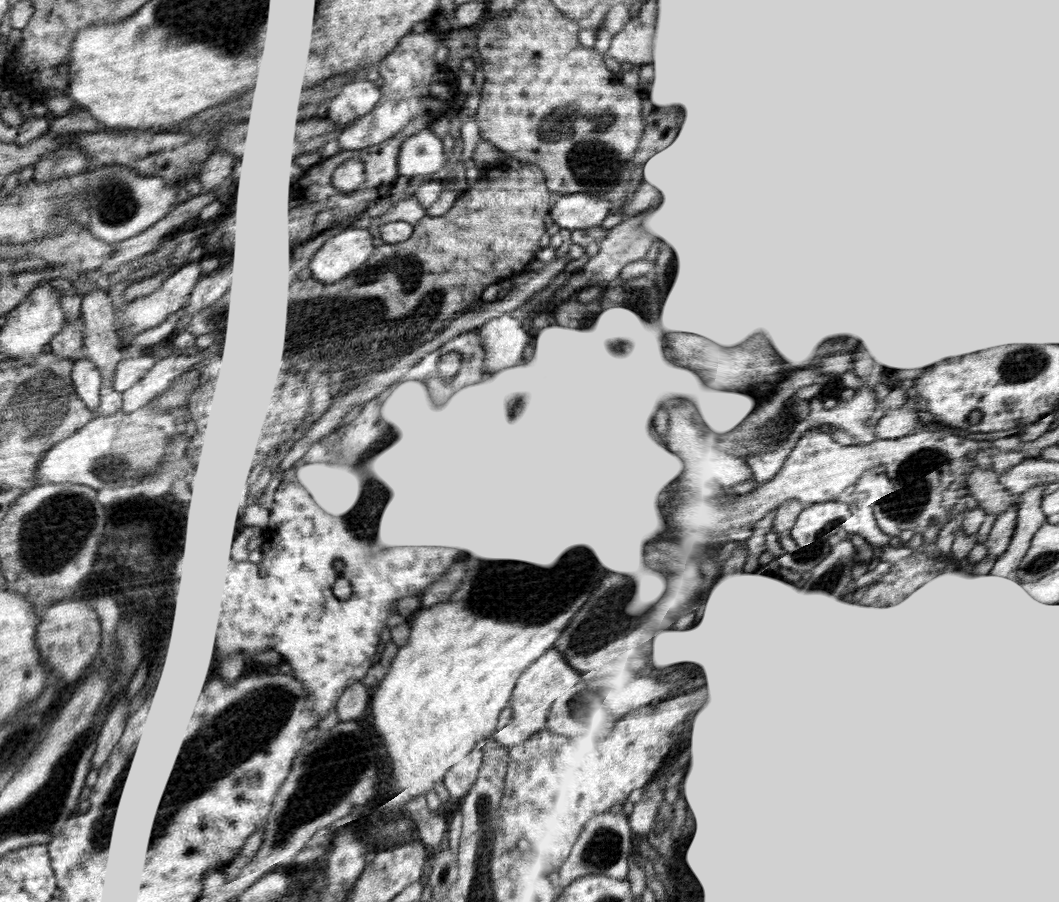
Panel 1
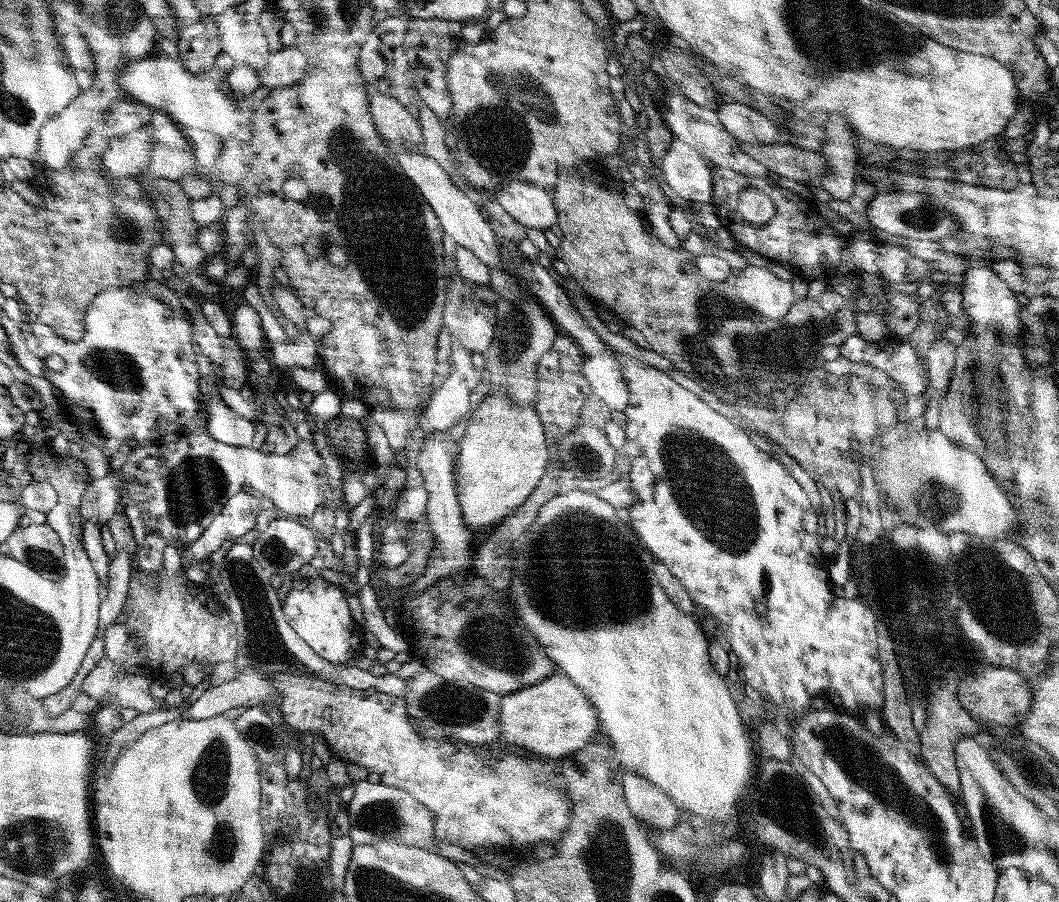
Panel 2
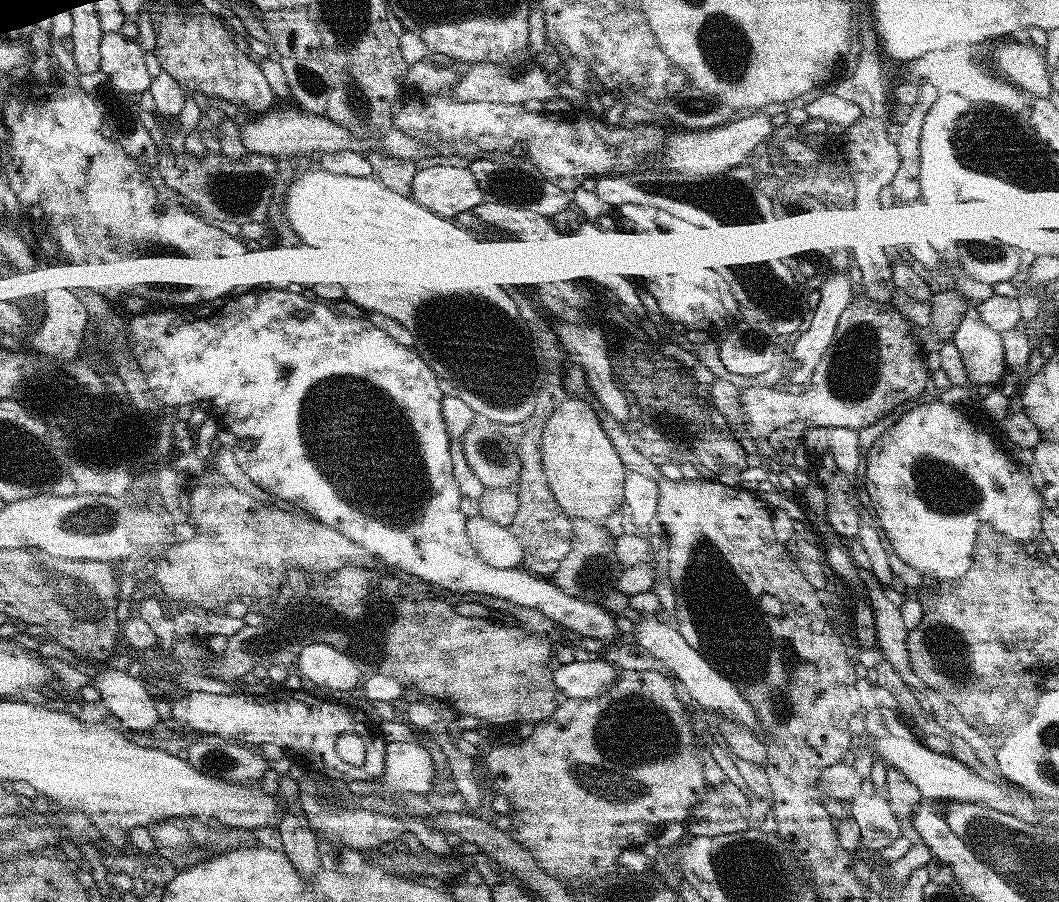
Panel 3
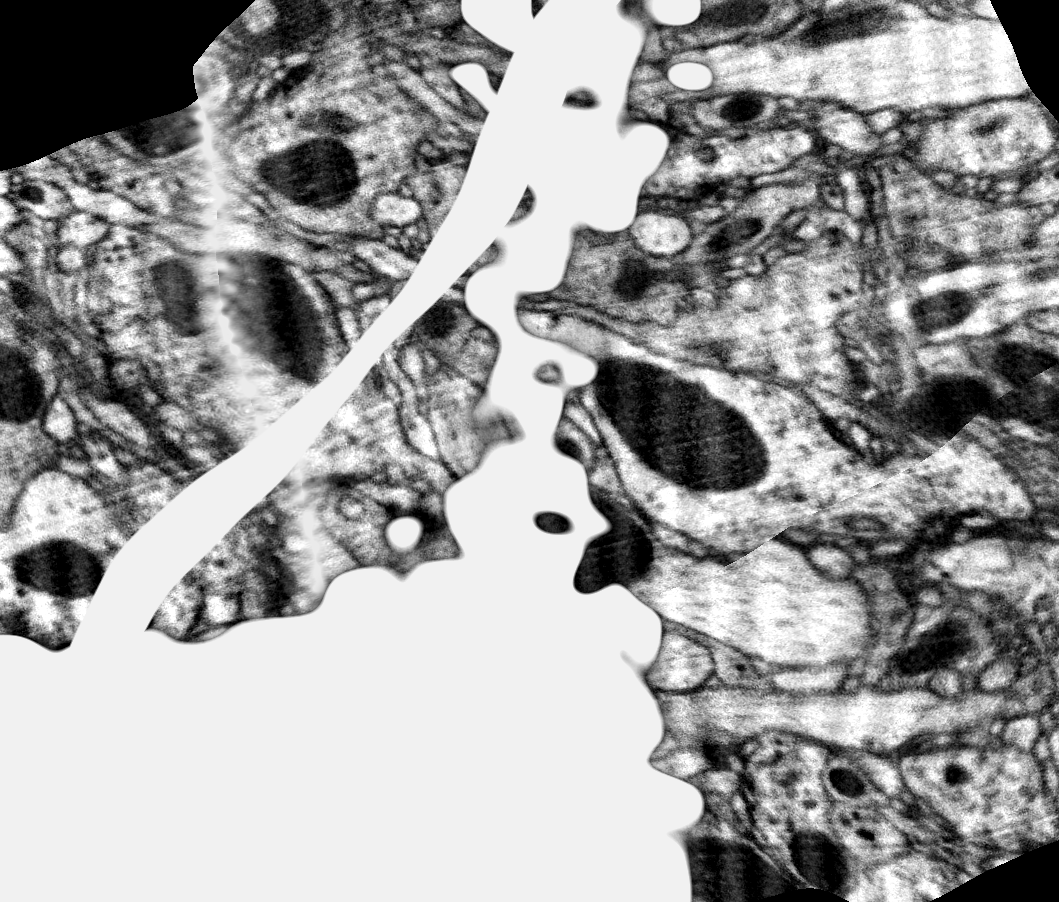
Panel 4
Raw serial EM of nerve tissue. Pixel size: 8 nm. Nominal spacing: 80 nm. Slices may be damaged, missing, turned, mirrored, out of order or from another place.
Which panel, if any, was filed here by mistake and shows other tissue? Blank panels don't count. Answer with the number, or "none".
none

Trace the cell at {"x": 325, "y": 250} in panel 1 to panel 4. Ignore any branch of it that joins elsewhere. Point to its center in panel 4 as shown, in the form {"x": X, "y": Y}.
{"x": 661, "y": 235}

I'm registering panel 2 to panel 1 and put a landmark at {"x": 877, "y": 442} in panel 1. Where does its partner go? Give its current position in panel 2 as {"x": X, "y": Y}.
{"x": 249, "y": 449}

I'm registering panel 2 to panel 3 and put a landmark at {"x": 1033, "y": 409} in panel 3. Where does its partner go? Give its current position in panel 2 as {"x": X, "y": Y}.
{"x": 15, "y": 412}

